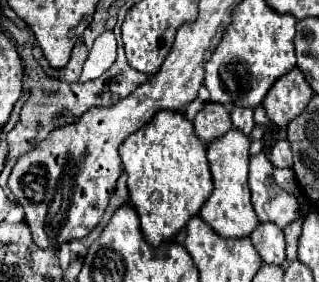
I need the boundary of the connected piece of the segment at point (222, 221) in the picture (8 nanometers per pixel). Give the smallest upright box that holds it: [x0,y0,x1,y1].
[201,129,259,237]

